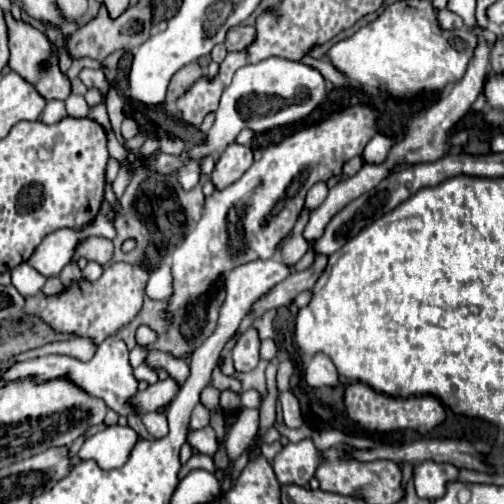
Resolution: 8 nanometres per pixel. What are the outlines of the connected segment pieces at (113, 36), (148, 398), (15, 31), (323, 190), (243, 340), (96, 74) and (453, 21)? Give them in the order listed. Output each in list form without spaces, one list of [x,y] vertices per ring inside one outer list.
[[[102,6],[98,16],[94,20],[90,20],[84,28],[80,28],[76,34],[72,34],[66,42],[72,58],[94,58],[98,62],[102,62],[108,54],[112,54],[114,50],[120,50],[120,48],[128,48],[134,44],[134,38],[132,38],[132,32],[134,32],[134,24],[138,20],[138,24],[142,24],[142,42],[150,36],[150,8],[148,6],[136,6],[136,8],[128,8],[118,20],[112,20],[108,18],[108,10]]]
[[[168,376],[166,380],[158,380],[144,392],[138,392],[138,396],[134,398],[134,404],[140,408],[140,412],[156,412],[166,404],[170,404],[178,390],[180,390],[180,384],[176,382],[176,378]]]
[[[6,12],[6,22],[10,28],[10,62],[8,66],[18,72],[26,82],[30,82],[46,100],[66,100],[72,92],[72,84],[68,76],[58,66],[58,56],[54,52],[52,42],[44,32],[32,28],[30,24],[16,22],[10,12]]]
[[[318,182],[318,184],[314,184],[314,186],[308,190],[306,206],[308,206],[310,210],[314,210],[314,208],[318,208],[318,206],[326,200],[326,196],[328,196],[328,188],[326,188],[326,184],[324,184],[324,182]]]
[[[248,328],[246,332],[242,332],[238,344],[232,350],[232,358],[234,358],[234,368],[236,372],[250,372],[258,366],[258,348],[260,348],[260,340],[254,328]]]
[[[84,68],[80,72],[80,80],[88,86],[88,88],[98,88],[102,92],[108,92],[108,82],[106,82],[106,76],[102,70],[90,70],[90,68]]]
[[[446,8],[444,10],[438,10],[438,20],[440,20],[440,26],[446,28],[446,30],[464,28],[464,20],[458,14],[454,14],[454,12],[446,10]]]

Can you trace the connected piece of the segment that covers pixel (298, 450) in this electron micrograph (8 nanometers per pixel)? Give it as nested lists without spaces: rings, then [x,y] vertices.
[[[306,438],[298,444],[286,444],[276,454],[272,466],[280,484],[306,486],[322,462],[322,452],[314,446],[311,438]]]

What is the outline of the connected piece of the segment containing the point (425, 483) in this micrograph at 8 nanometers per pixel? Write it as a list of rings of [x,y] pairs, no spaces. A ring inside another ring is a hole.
[[[424,460],[414,466],[414,486],[420,498],[438,500],[448,488],[448,480],[458,480],[458,468],[452,464],[436,464]]]

